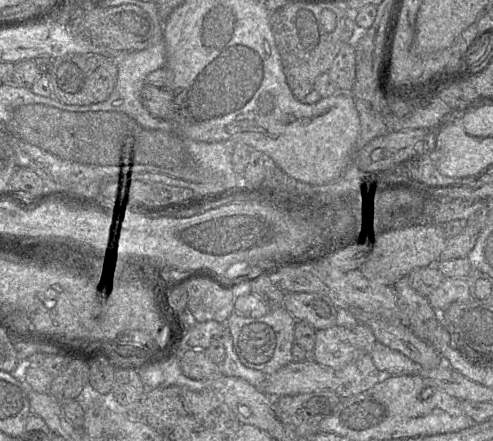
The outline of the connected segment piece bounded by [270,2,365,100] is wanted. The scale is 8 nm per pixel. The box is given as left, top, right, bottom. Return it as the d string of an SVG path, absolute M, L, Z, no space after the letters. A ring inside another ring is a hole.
M288 2L278 10L271 12L270 25L274 35L275 44L281 57L287 84L297 100L304 100L304 98L313 90L316 78L328 72L339 51L346 44L355 43L355 38L359 35L359 31L365 31L358 28L355 23L356 12L357 11L351 10L347 4L343 2L318 5ZM324 9L328 9L335 13L337 18L337 25L331 32L326 32L320 21L320 14Z

